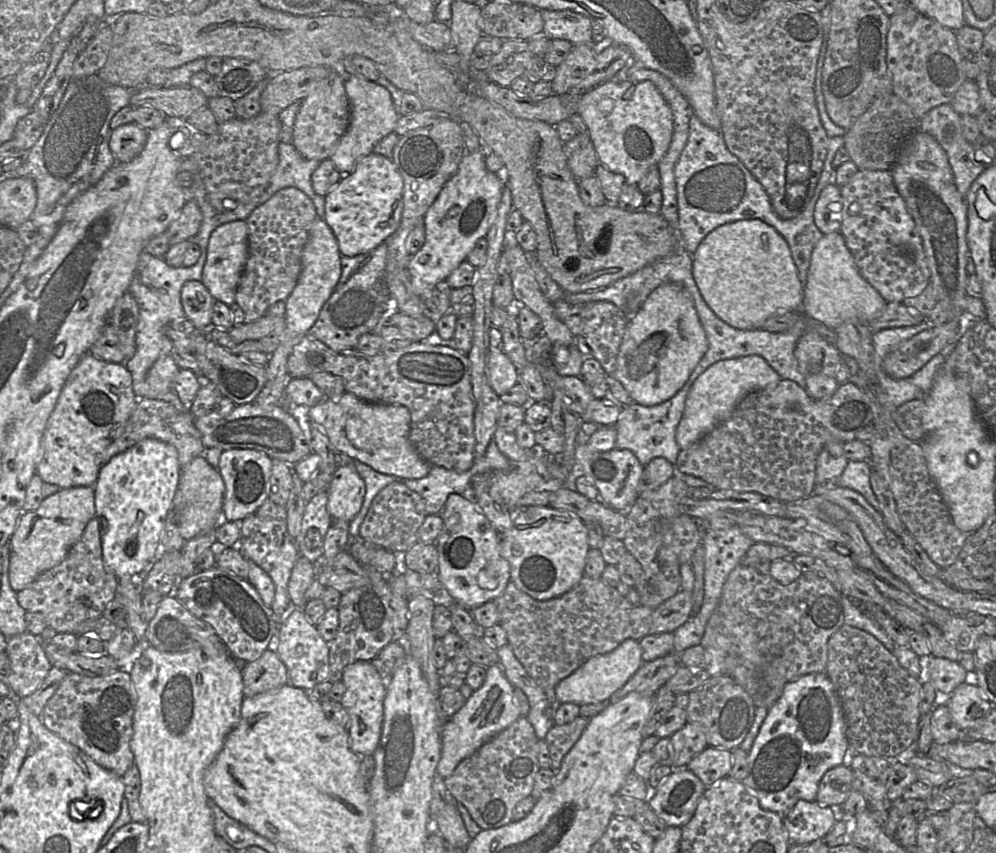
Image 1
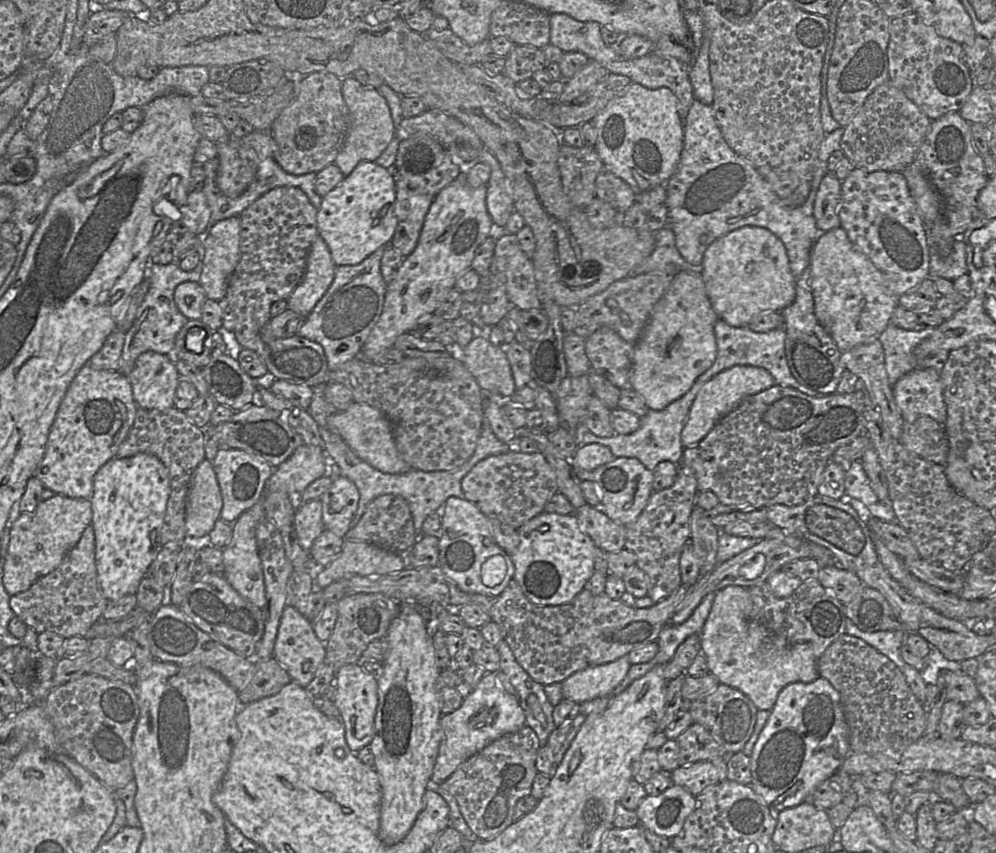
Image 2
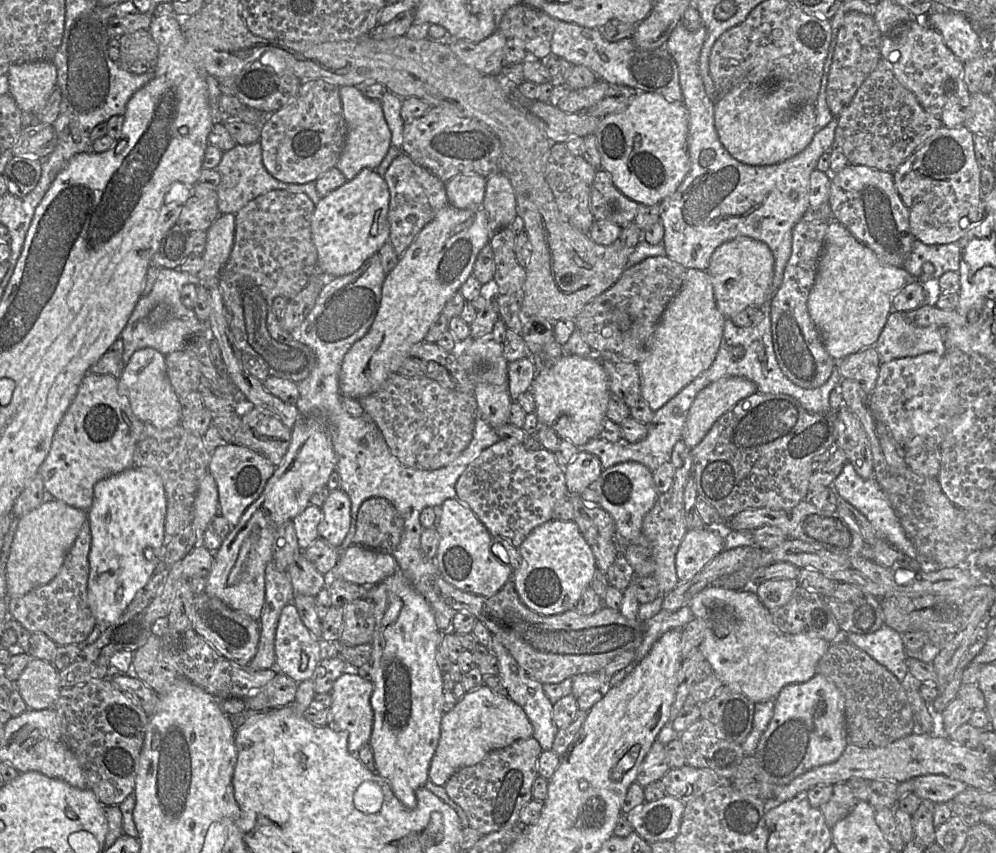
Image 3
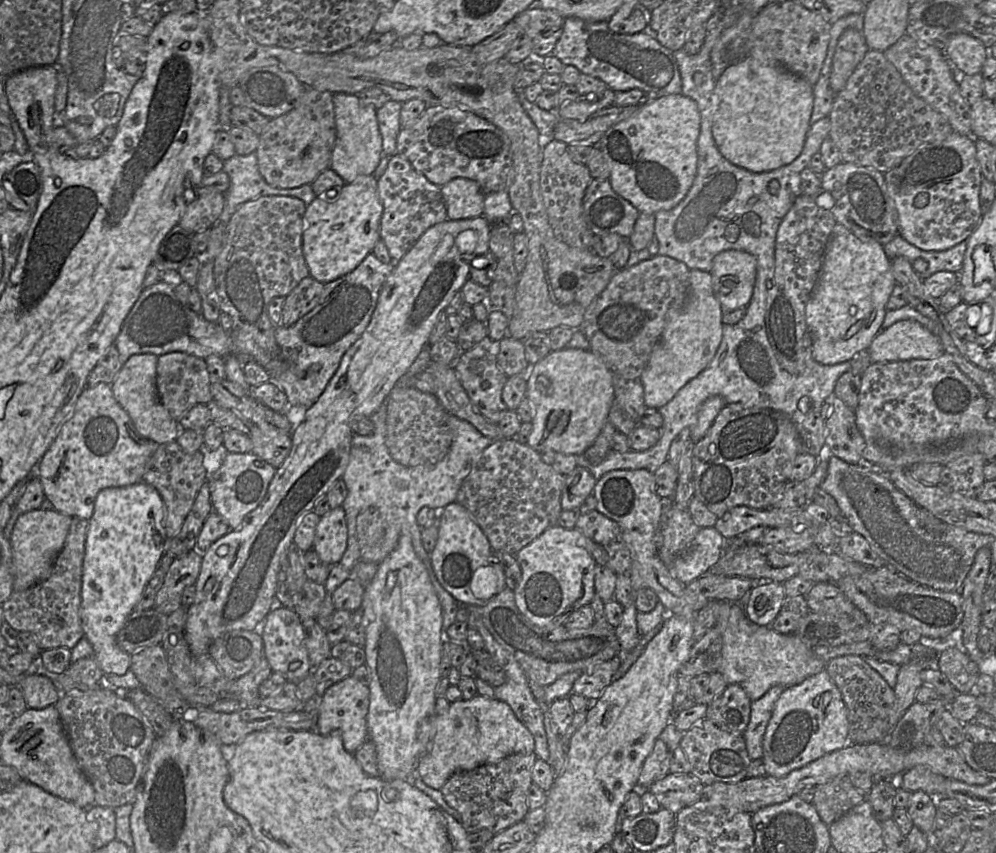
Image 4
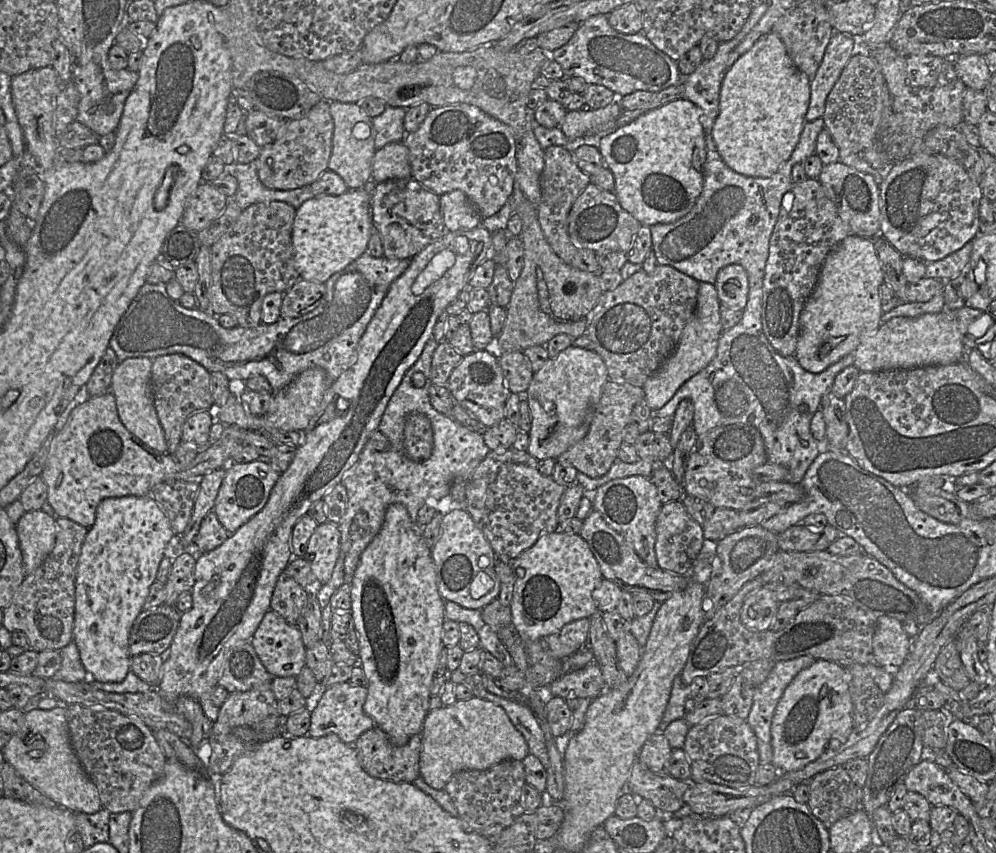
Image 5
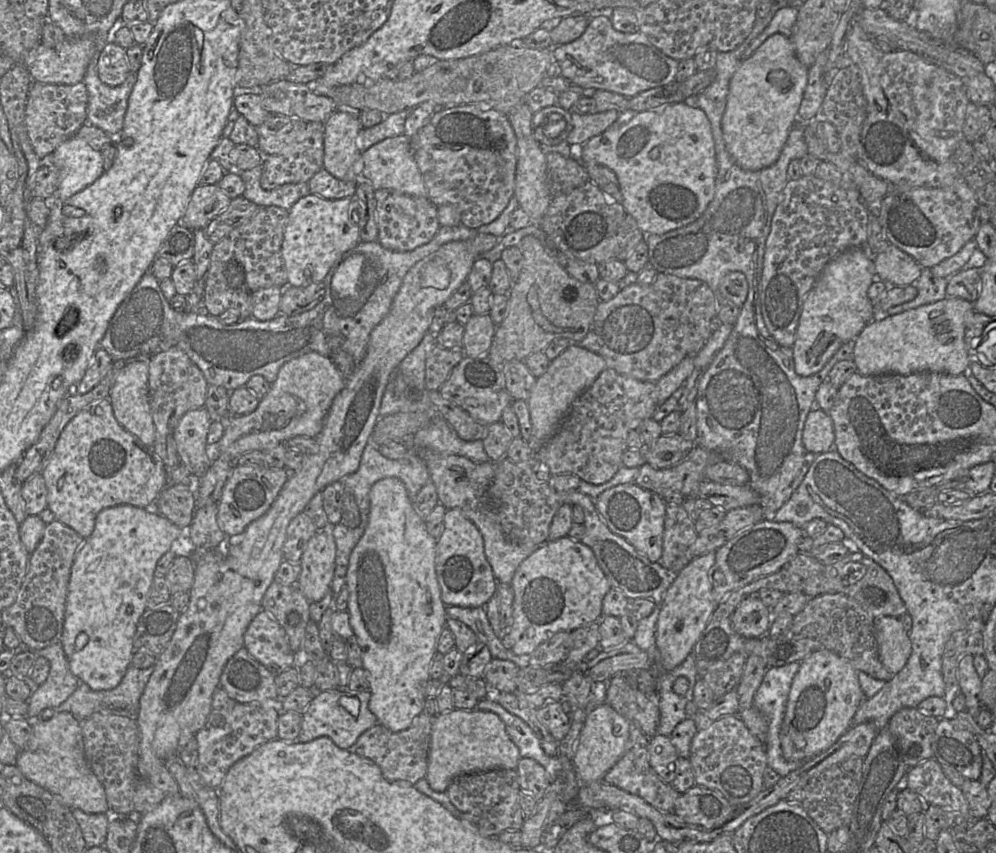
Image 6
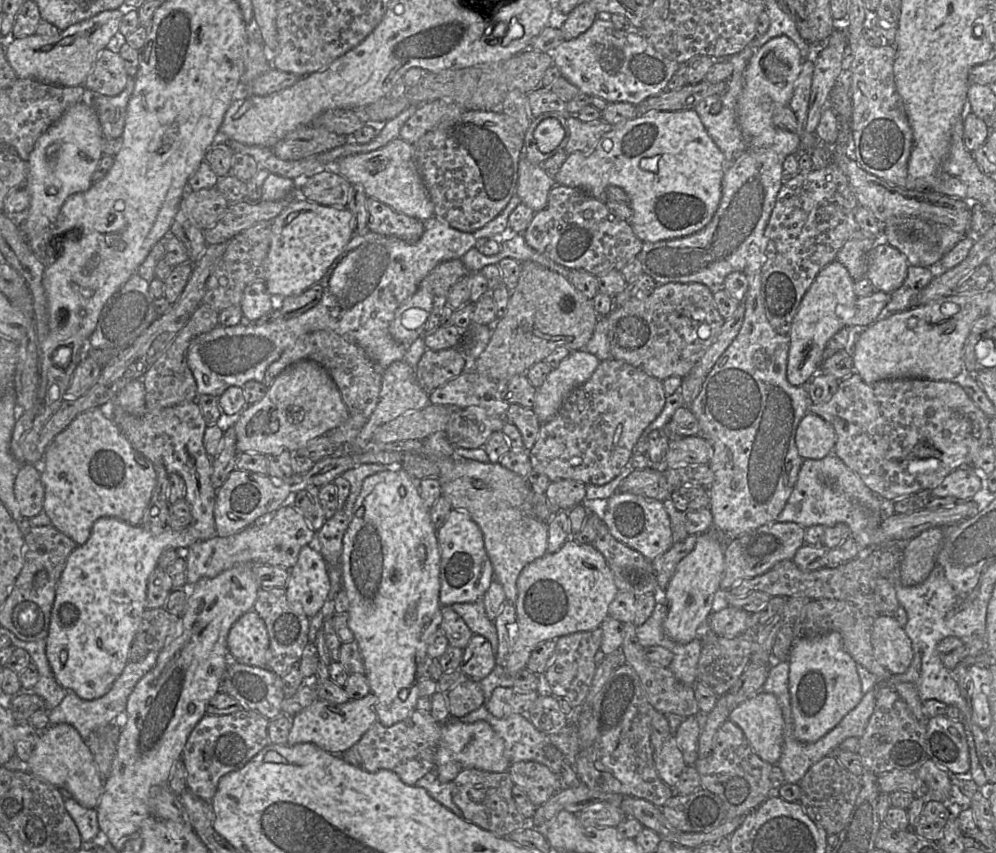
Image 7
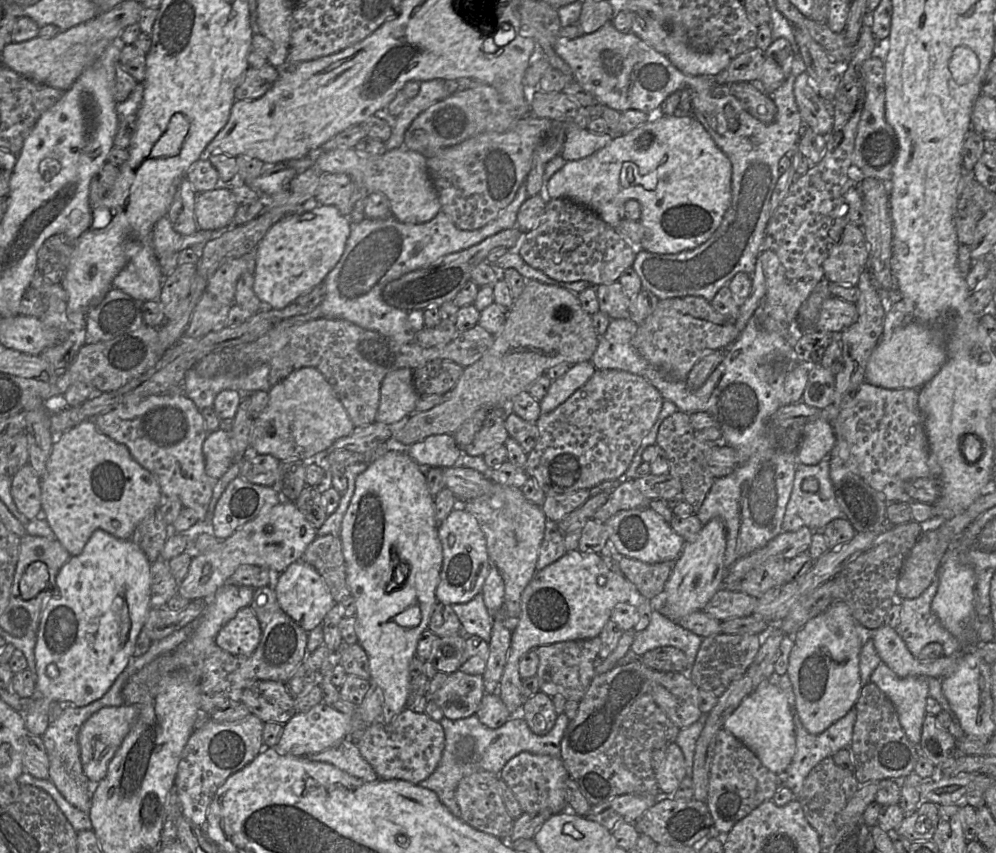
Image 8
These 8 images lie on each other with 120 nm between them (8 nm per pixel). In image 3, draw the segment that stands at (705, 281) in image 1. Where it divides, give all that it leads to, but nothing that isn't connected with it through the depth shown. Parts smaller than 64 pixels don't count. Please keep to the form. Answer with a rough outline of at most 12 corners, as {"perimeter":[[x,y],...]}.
{"perimeter":[[739,237],[707,269],[728,319],[773,296],[774,257]]}

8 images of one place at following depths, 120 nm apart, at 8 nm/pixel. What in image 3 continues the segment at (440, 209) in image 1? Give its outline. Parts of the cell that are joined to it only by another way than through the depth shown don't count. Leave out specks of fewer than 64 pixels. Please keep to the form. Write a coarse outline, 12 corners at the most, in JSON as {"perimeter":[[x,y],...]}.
{"perimeter":[[448,204],[382,285],[339,374],[360,399],[398,373],[492,236]]}

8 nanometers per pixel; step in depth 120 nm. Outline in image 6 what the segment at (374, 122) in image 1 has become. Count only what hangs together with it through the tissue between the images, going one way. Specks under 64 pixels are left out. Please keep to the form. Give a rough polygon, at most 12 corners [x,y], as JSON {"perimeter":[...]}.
{"perimeter":[[336,110],[324,126],[323,168],[359,182],[358,115]]}

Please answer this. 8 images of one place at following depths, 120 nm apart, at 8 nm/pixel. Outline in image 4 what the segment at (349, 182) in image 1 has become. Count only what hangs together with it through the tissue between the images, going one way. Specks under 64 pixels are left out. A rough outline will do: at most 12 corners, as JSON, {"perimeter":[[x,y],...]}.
{"perimeter":[[374,175],[306,207],[302,251],[325,284],[381,239]]}

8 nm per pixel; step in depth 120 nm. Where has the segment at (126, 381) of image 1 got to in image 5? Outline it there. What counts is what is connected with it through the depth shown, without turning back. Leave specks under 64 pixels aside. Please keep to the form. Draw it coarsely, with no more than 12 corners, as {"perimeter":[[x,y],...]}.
{"perimeter":[[111,391],[54,431],[41,478],[57,517],[90,529],[102,500],[199,482],[233,462],[225,426],[188,466],[122,424]]}

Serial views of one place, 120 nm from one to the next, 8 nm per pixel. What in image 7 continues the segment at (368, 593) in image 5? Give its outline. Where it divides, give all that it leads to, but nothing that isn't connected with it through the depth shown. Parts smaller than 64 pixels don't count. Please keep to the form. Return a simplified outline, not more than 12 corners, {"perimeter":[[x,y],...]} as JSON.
{"perimeter":[[403,468],[343,536],[377,721],[417,709],[442,621],[437,529]]}

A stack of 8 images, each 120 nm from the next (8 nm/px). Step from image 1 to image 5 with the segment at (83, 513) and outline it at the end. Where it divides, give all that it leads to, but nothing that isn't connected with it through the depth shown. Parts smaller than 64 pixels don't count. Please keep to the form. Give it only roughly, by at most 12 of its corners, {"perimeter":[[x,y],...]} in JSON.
{"perimeter":[[40,510],[16,524],[26,576],[49,556],[56,519]]}

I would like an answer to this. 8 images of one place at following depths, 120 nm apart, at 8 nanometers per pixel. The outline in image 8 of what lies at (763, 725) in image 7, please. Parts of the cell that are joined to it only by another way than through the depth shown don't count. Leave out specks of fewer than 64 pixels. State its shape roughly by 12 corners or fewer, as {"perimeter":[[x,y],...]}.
{"perimeter":[[768,680],[723,729],[771,772],[796,751],[785,692]]}

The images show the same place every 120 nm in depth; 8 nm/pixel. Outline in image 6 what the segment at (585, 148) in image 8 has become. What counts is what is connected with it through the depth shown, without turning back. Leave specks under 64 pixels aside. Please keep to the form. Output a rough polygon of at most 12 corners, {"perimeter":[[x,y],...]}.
{"perimeter":[[608,110],[593,114],[571,112],[567,142],[585,144],[618,118]]}

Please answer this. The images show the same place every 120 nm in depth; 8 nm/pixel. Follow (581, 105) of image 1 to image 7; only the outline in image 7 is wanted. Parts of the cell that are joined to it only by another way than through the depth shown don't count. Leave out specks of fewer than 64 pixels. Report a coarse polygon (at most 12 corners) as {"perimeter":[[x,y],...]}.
{"perimeter":[[694,109],[568,155],[556,185],[630,198],[643,242],[704,228],[724,154]]}

